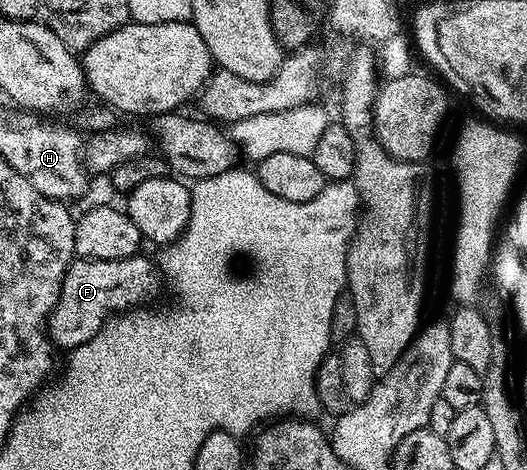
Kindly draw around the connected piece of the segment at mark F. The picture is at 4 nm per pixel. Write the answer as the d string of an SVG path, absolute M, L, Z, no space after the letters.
M144 254L127 256L125 260L86 260L76 258L64 269L64 276L60 280L59 299L52 307L46 321L46 335L57 349L71 350L77 348L82 342L86 342L92 335L100 329L109 314L123 309L125 306L132 306L136 300L148 288L148 283L154 276L154 268L148 265L148 260Z

